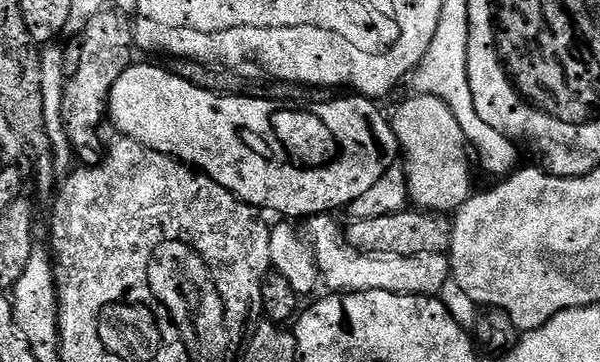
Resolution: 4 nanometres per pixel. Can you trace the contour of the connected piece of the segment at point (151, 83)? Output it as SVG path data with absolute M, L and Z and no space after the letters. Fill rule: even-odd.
M131 64L129 69L124 71L124 75L120 75L120 79L116 79L116 83L110 92L108 102L108 117L121 132L123 138L130 137L136 143L140 143L149 149L155 149L161 153L167 153L169 157L177 157L180 161L185 161L187 165L203 172L206 176L211 177L216 183L220 183L220 187L224 187L229 193L234 193L242 201L257 207L259 210L275 209L278 213L283 213L283 218L294 219L290 217L302 217L301 219L309 219L319 215L330 215L335 211L333 209L345 210L354 200L360 198L364 191L369 191L375 186L376 181L386 173L386 169L390 165L395 164L396 158L399 156L398 140L394 134L394 126L386 117L377 109L375 102L369 97L361 95L346 95L350 97L342 97L339 101L326 101L323 105L306 105L302 109L279 109L273 99L256 99L246 97L232 97L224 94L216 94L212 91L202 90L200 87L193 86L192 83L186 82L182 78L178 78L176 74L171 73L169 68L158 65L138 65ZM266 123L273 128L266 129Z

